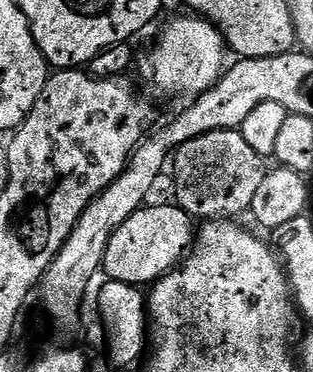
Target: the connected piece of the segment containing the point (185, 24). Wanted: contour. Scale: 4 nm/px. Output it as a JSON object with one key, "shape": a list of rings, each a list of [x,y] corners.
{"shape":[[[198,16],[186,17],[190,18],[178,18],[163,28],[154,51],[146,58],[146,78],[158,94],[200,95],[218,83],[227,65],[228,47],[217,26]]]}

